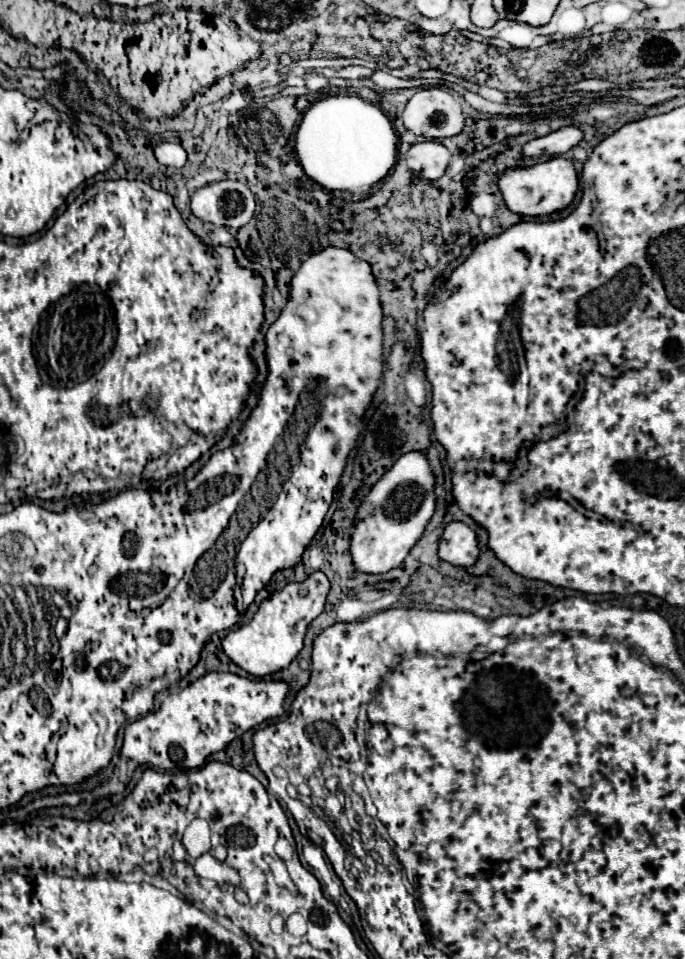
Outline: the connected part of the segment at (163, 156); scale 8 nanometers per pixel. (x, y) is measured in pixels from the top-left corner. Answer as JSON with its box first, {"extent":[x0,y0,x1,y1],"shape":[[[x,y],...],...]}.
{"extent":[154,142,186,168],"shape":[[[162,142],[156,146],[154,150],[158,162],[165,166],[174,166],[174,168],[182,168],[186,164],[186,150],[180,144],[172,144],[172,142]]]}

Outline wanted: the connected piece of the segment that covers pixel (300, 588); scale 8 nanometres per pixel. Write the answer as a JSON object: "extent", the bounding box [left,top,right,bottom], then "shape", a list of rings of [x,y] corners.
{"extent":[222,572,330,678],"shape":[[[314,572],[300,584],[286,584],[282,590],[274,592],[270,598],[266,598],[260,604],[258,612],[246,626],[232,630],[222,640],[224,652],[242,670],[258,678],[286,668],[302,650],[308,624],[324,610],[328,590],[330,590],[330,582],[322,572]]]}

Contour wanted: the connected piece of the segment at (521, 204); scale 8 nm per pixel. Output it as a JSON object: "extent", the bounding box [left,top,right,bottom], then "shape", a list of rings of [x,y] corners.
{"extent":[500,156,578,216],"shape":[[[554,156],[532,168],[508,168],[500,176],[500,192],[506,206],[522,216],[548,216],[572,204],[578,190],[578,176],[570,160]]]}

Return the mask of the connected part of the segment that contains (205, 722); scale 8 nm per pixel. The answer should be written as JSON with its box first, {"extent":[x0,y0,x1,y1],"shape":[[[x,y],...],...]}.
{"extent":[122,672,290,776],"shape":[[[210,672],[178,694],[168,694],[160,710],[126,726],[122,756],[128,760],[128,776],[140,764],[158,768],[200,768],[212,752],[226,748],[234,738],[268,718],[284,714],[290,684],[284,680],[252,680],[228,672]]]}

